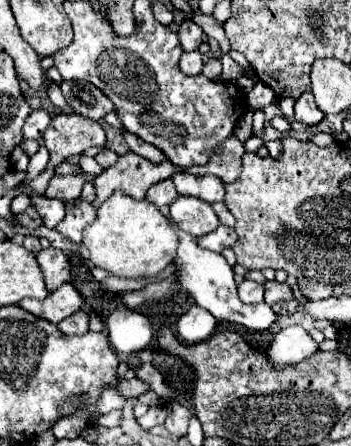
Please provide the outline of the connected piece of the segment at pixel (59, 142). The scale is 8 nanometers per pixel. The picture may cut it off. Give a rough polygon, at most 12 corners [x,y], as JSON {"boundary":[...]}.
{"boundary":[[56,114],[44,144],[50,161],[23,193],[44,194],[56,166],[90,146],[104,146],[100,122]]}

